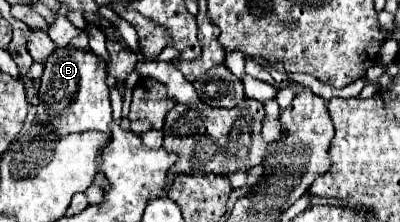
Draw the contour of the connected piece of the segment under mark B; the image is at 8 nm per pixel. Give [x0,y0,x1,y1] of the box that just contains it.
[36,46,112,136]

